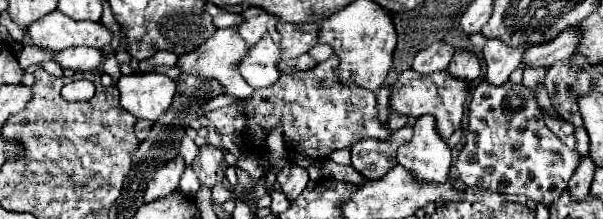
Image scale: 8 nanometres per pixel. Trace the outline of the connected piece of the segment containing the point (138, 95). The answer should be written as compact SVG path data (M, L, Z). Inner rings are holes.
M134 72L120 76L120 106L134 118L156 122L170 106L176 84L162 72Z

